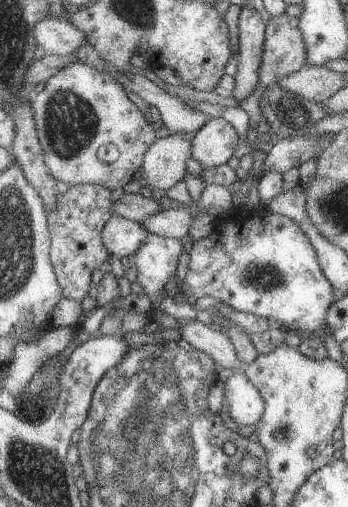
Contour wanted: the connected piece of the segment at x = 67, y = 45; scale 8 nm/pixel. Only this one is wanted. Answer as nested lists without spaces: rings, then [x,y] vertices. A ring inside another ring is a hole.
[[[46,18],[34,25],[34,39],[46,54],[71,55],[88,41],[88,35],[71,22]]]

